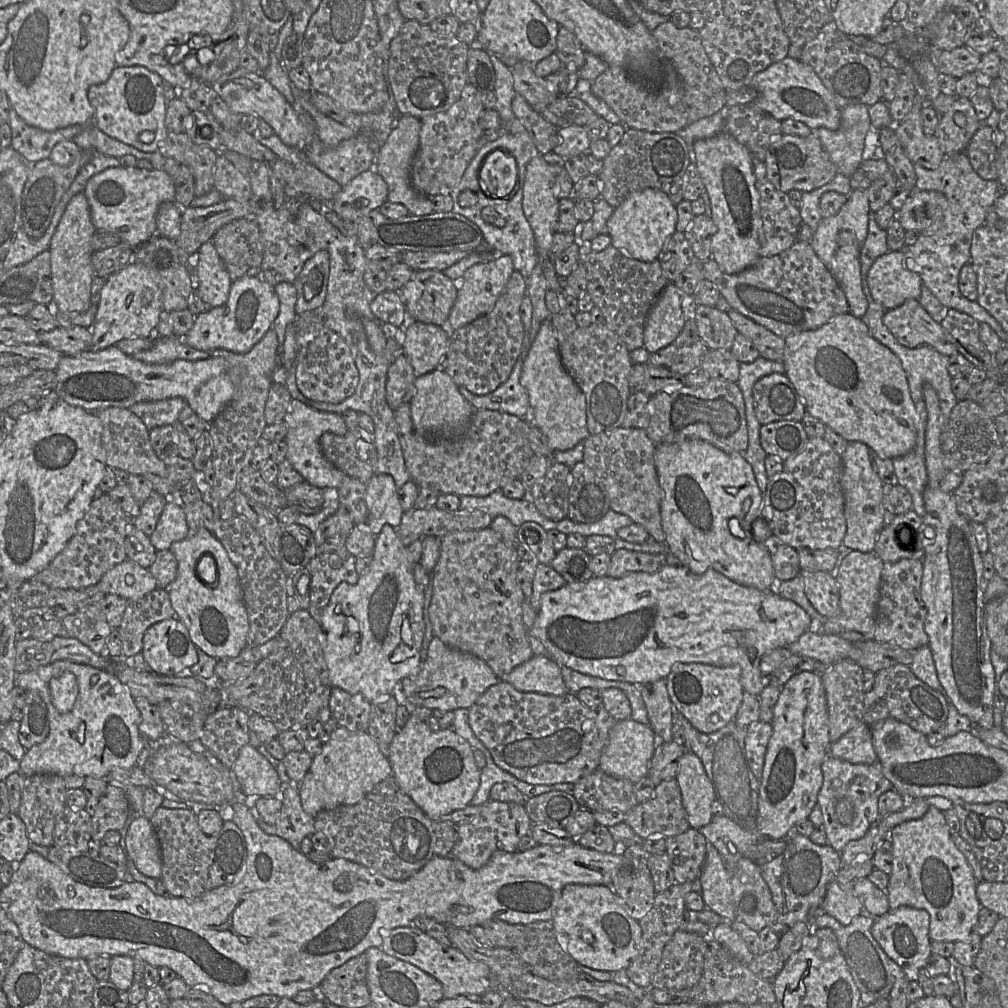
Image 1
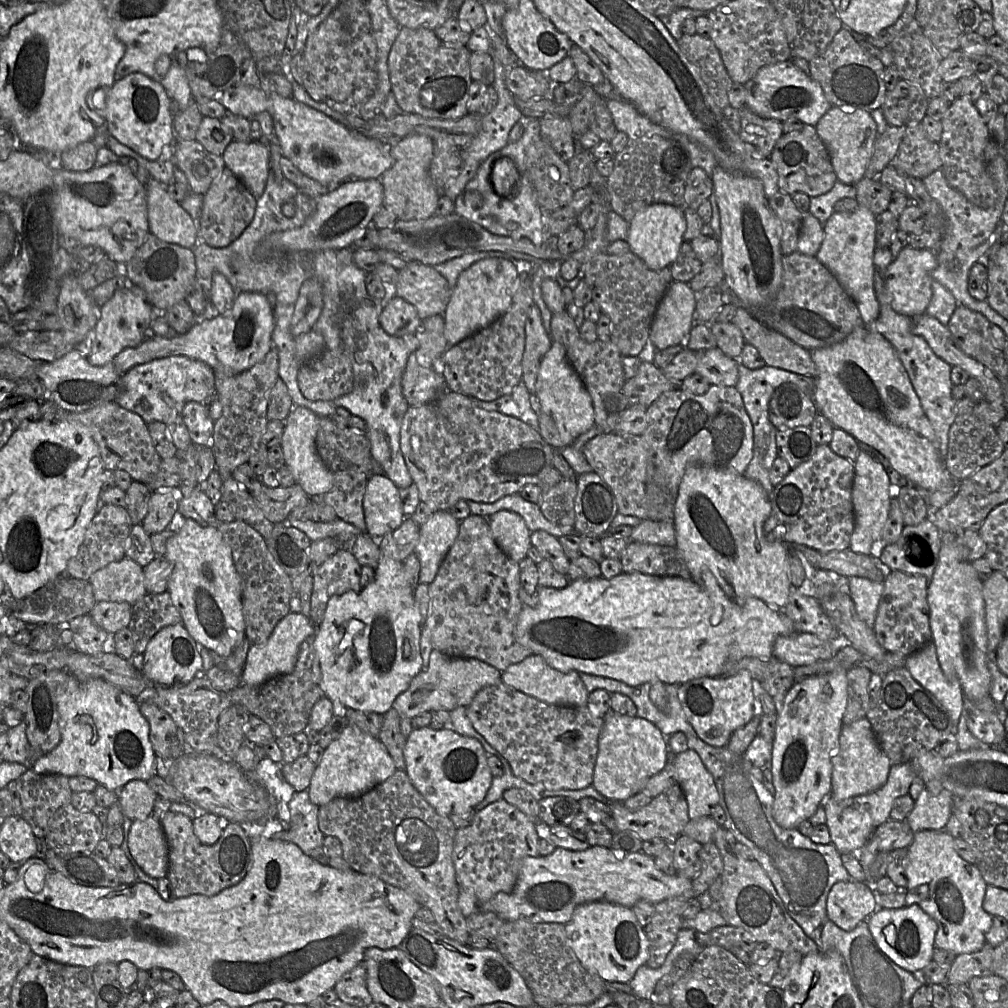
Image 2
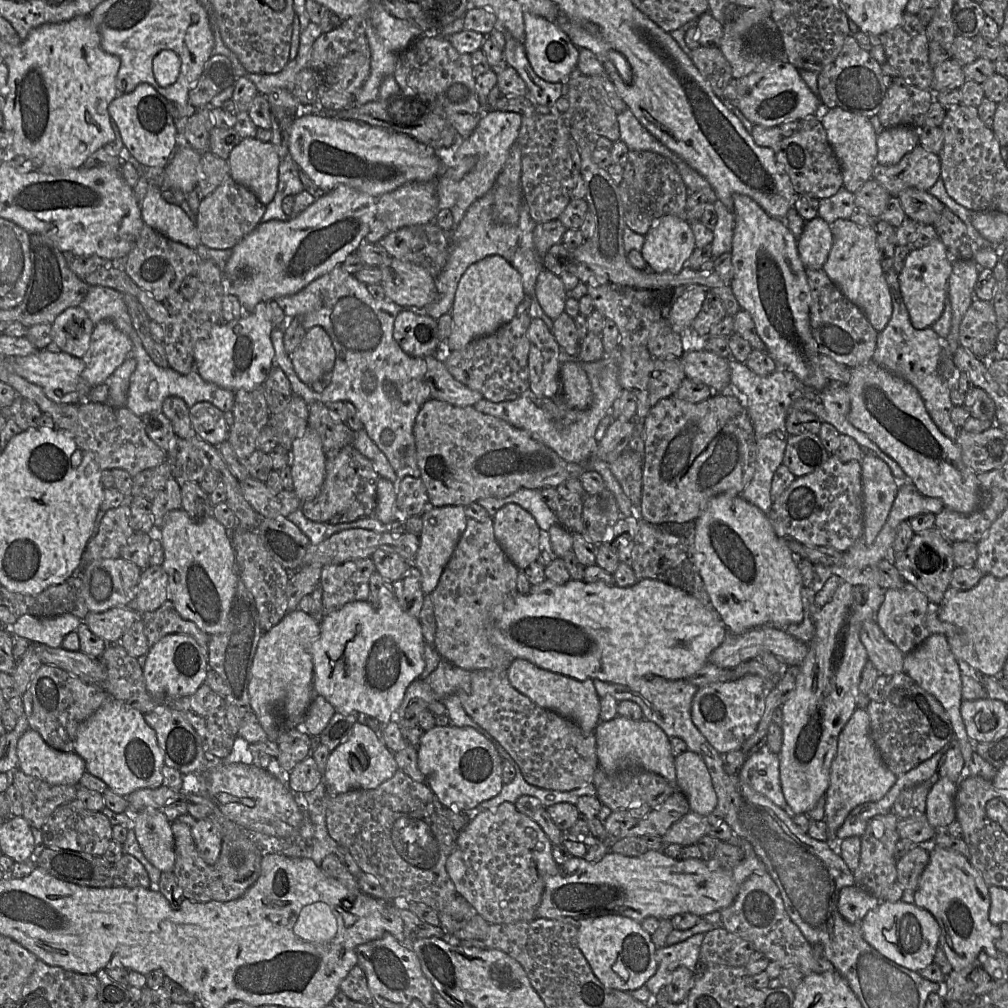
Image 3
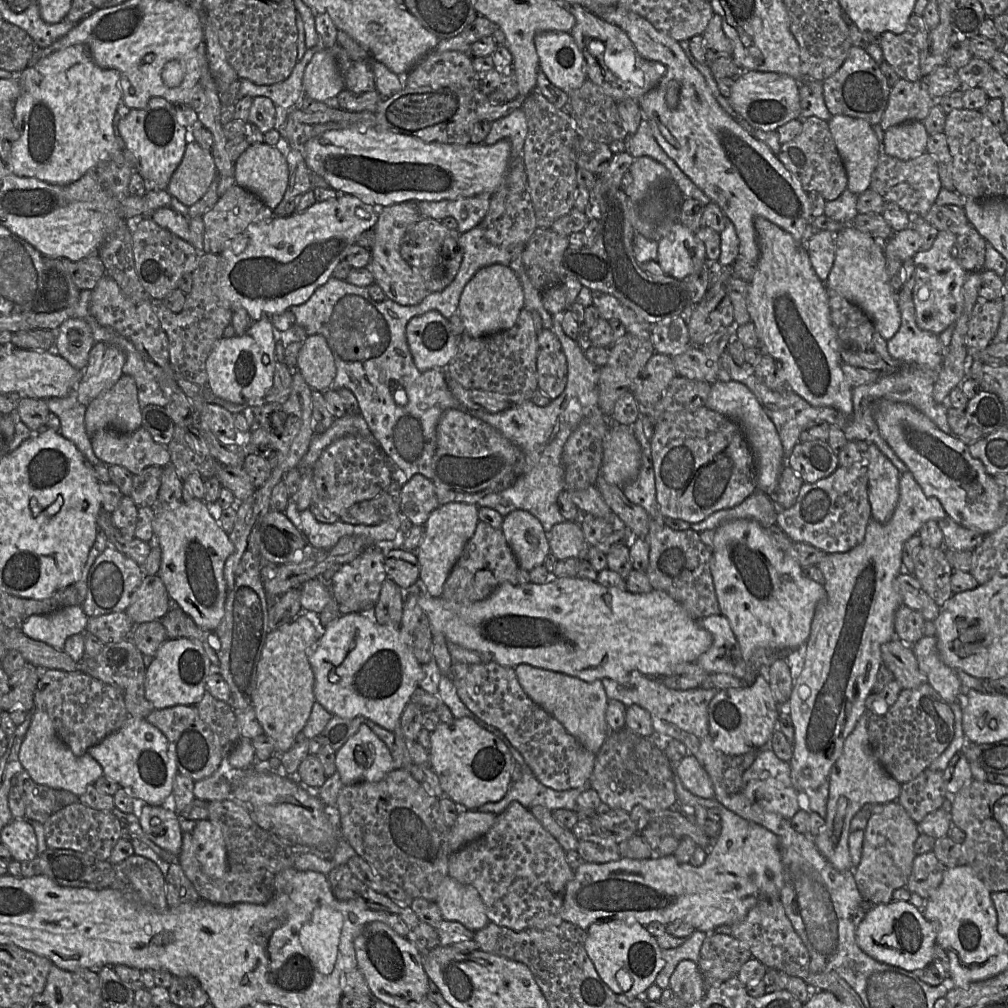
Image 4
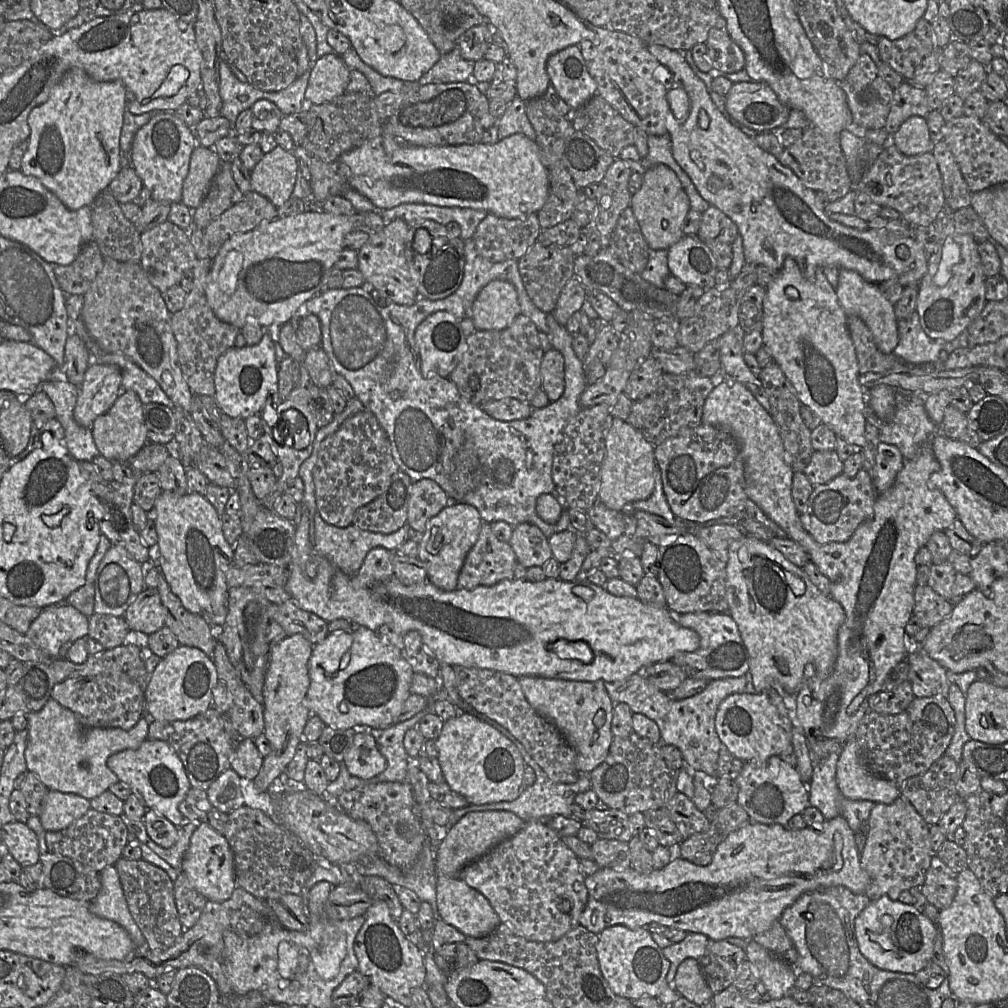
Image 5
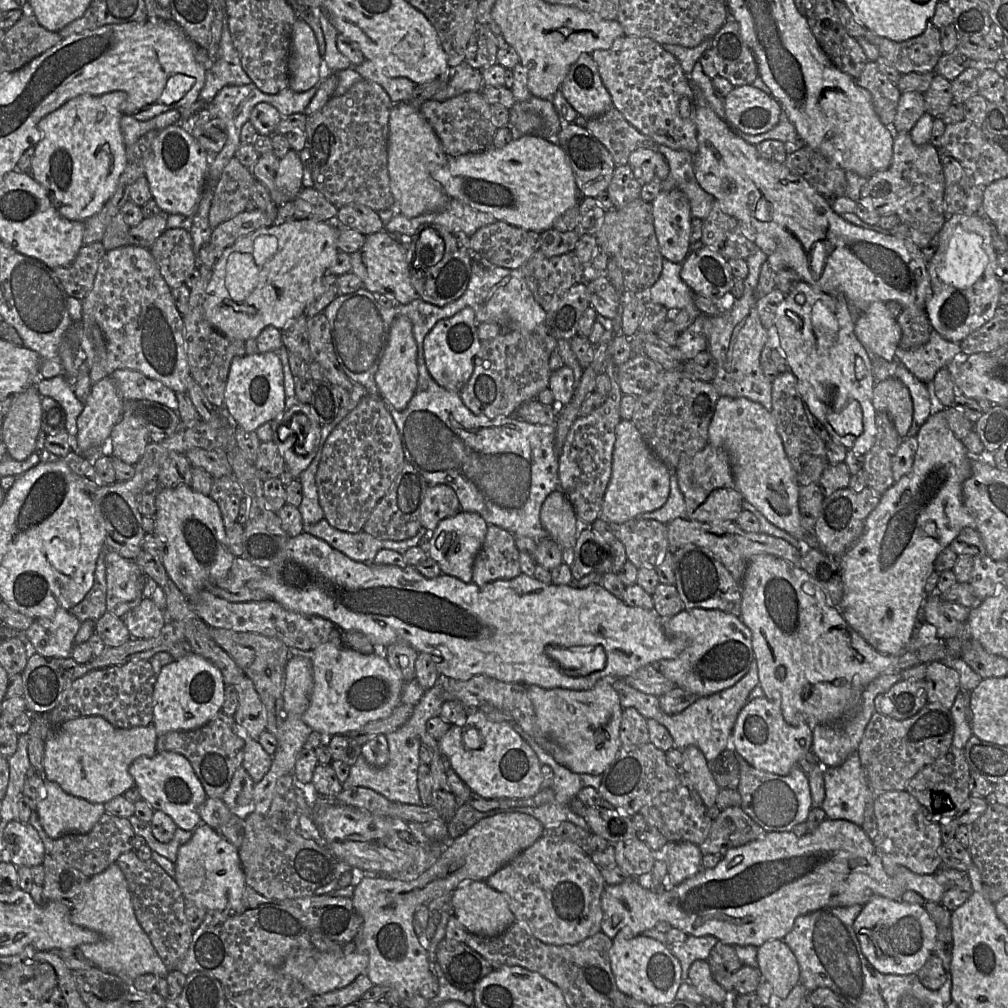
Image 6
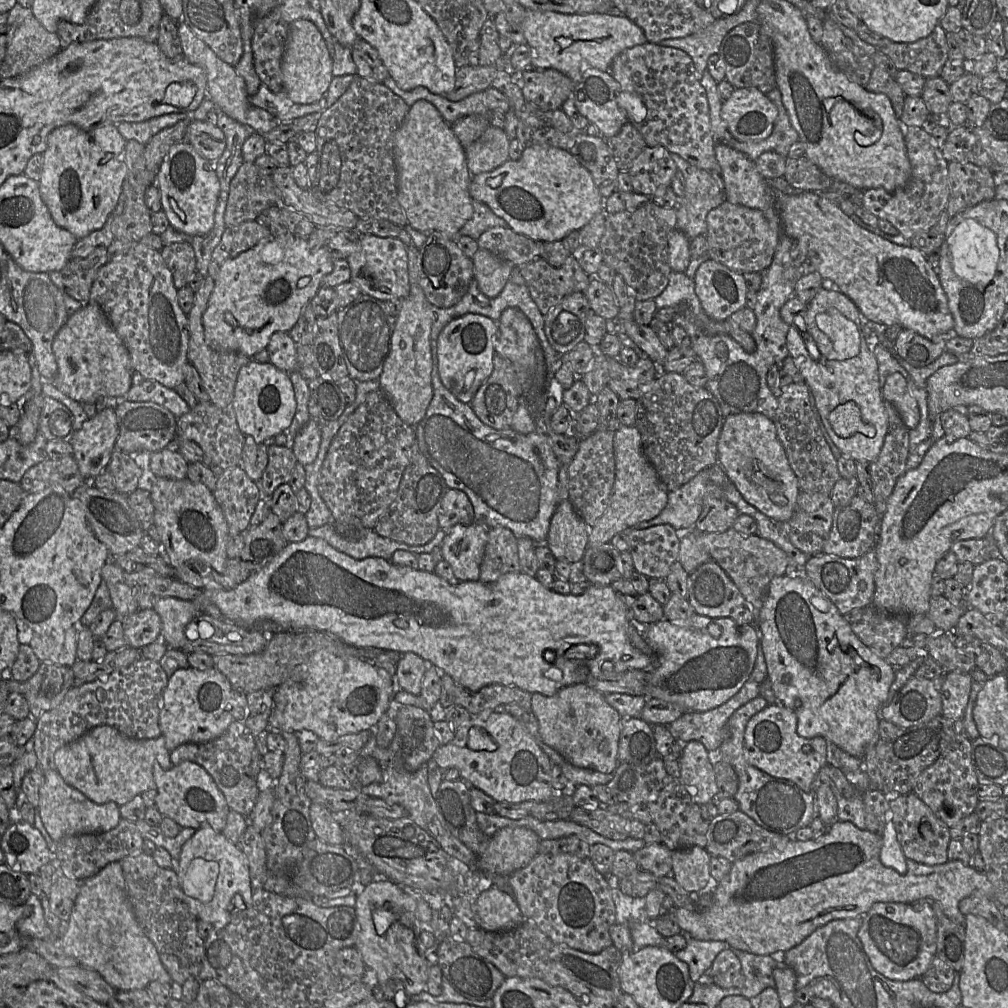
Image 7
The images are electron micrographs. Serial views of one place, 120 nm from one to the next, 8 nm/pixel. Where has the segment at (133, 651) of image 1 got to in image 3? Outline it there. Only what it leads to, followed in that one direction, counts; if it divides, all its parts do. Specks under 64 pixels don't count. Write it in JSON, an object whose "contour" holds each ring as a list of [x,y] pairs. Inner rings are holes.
{"contour":[[[167,599],[157,610],[139,615],[144,625],[148,646],[169,634],[183,634],[193,637],[201,646],[207,658],[210,636],[201,631],[195,623],[182,618],[171,600]]]}

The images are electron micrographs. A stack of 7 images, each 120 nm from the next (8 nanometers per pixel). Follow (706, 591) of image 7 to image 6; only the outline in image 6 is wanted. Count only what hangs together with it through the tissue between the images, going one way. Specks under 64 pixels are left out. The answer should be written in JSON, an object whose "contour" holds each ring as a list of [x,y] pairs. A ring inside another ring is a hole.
{"contour":[[[694,544],[671,548],[675,573],[675,587],[685,610],[720,610],[740,618],[742,591],[741,585],[732,577],[727,568],[708,550]]]}

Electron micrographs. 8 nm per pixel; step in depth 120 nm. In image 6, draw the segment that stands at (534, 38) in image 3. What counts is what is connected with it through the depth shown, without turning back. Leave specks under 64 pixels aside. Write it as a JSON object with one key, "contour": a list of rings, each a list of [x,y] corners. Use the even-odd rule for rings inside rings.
{"contour":[[[582,53],[571,65],[560,91],[586,119],[597,117],[613,107],[612,97],[603,84],[598,66],[588,53]]]}

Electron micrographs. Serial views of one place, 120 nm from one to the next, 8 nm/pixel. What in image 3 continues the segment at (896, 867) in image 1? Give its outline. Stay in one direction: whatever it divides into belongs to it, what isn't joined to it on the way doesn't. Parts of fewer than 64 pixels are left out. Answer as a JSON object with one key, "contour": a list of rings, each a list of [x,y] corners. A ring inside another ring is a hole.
{"contour":[[[934,846],[929,854],[929,863],[914,891],[914,904],[929,911],[937,921],[940,927],[939,947],[943,949],[953,970],[967,967],[980,953],[997,956],[999,951],[995,944],[1001,937],[1001,930],[989,920],[989,886],[960,853]]]}

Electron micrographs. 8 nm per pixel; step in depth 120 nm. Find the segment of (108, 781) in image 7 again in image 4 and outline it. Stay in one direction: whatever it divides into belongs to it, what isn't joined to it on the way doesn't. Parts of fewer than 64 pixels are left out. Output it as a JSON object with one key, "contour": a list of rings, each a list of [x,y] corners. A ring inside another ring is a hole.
{"contour":[[[34,709],[30,726],[19,751],[19,760],[34,782],[57,790],[82,795],[89,785],[101,776],[101,765],[88,753],[75,756],[71,749],[59,740],[54,724],[47,712]]]}

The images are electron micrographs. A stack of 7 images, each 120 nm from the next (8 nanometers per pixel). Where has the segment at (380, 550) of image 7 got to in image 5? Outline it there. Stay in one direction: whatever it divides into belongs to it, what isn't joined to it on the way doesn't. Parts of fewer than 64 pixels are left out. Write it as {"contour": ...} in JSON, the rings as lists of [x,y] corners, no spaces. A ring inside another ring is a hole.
{"contour":[[[319,513],[314,515],[314,551],[316,554],[327,558],[342,572],[353,576],[362,566],[368,552],[376,547],[383,547],[390,551],[397,548],[408,540],[408,530],[411,528],[407,523],[391,534],[374,533],[362,530],[356,526],[337,527],[326,523]]]}

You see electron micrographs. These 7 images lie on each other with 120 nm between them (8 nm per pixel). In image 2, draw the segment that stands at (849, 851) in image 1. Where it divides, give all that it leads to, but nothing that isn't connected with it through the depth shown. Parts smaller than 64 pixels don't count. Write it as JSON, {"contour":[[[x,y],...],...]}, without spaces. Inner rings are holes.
{"contour":[[[888,820],[874,830],[870,840],[876,843],[879,852],[891,852],[894,849],[908,847],[914,838],[915,832],[906,820]]]}

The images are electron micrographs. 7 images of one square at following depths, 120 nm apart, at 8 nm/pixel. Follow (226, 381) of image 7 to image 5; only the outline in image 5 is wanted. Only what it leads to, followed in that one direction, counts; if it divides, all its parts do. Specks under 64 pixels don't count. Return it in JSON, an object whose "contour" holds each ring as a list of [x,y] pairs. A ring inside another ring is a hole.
{"contour":[[[210,258],[197,259],[193,272],[192,288],[188,291],[184,306],[171,314],[172,332],[177,343],[177,356],[181,372],[194,396],[214,396],[214,373],[218,358],[234,347],[240,329],[218,319],[208,305],[206,285],[211,270]]]}

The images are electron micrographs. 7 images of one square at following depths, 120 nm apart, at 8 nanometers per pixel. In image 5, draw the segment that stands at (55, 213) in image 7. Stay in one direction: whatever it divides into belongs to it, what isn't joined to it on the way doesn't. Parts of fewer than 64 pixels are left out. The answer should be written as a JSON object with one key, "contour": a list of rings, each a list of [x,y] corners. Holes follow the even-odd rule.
{"contour":[[[78,68],[70,69],[51,91],[48,99],[28,115],[29,145],[23,156],[21,172],[34,176],[70,210],[92,205],[120,168],[120,135],[127,108],[127,89],[119,81],[98,82]]]}

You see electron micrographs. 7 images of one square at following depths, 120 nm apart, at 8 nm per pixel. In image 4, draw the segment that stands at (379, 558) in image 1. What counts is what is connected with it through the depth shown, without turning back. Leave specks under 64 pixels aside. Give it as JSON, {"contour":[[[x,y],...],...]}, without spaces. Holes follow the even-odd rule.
{"contour":[[[355,612],[342,615],[319,631],[319,639],[310,651],[309,662],[315,677],[315,700],[334,716],[345,719],[361,716],[393,732],[395,742],[390,752],[394,768],[409,771],[414,762],[407,749],[400,719],[425,674],[422,665],[402,638],[400,628],[378,624],[374,612]]]}

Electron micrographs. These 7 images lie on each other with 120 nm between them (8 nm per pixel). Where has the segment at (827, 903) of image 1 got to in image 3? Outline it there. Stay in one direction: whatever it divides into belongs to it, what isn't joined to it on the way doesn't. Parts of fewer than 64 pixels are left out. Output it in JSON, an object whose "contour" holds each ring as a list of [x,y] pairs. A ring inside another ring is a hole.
{"contour":[[[857,885],[841,889],[837,908],[849,923],[862,922],[866,914],[875,909],[881,901]]]}

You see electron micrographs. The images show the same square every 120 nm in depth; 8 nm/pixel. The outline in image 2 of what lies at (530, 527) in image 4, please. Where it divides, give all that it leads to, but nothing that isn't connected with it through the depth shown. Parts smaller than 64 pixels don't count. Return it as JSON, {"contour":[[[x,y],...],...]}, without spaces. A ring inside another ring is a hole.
{"contour":[[[500,510],[488,519],[492,537],[501,550],[517,563],[526,558],[532,544],[524,519],[509,510]]]}

